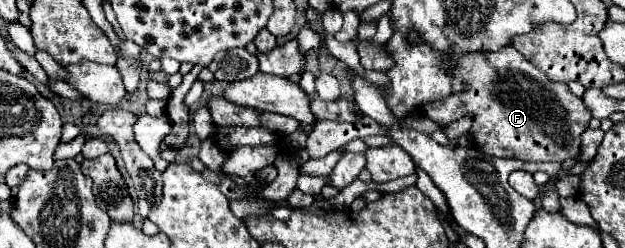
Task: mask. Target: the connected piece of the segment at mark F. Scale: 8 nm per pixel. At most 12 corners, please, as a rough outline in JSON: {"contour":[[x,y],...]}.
{"contour":[[513,46],[463,54],[455,94],[485,154],[565,162],[591,112]]}

